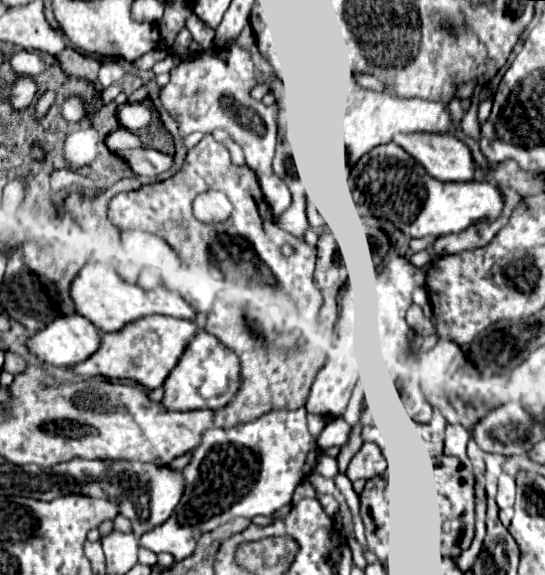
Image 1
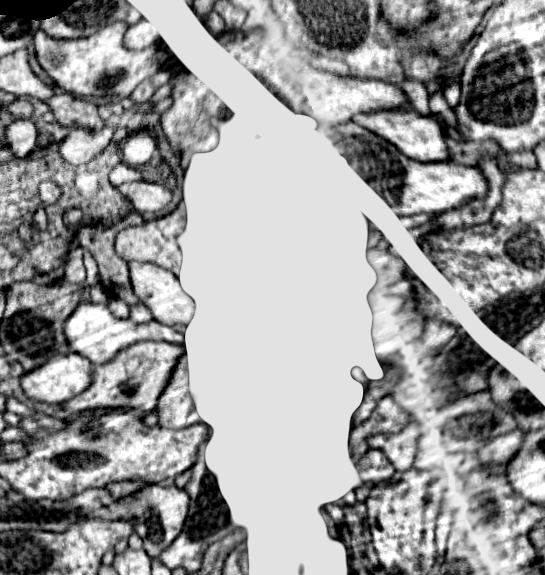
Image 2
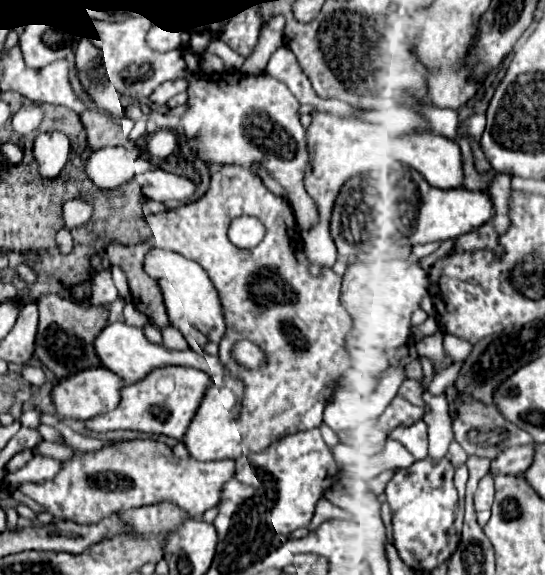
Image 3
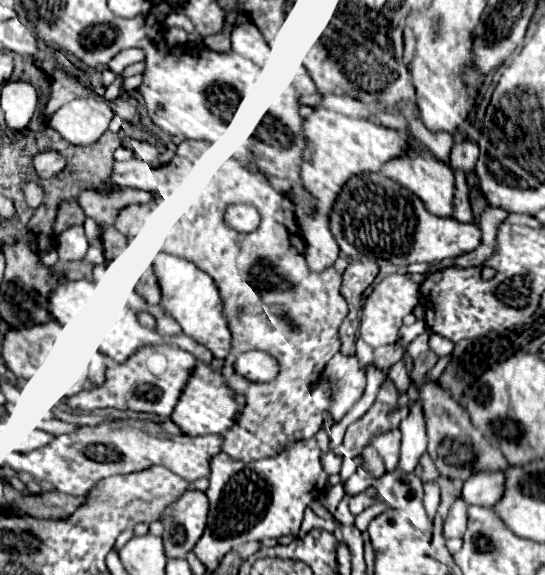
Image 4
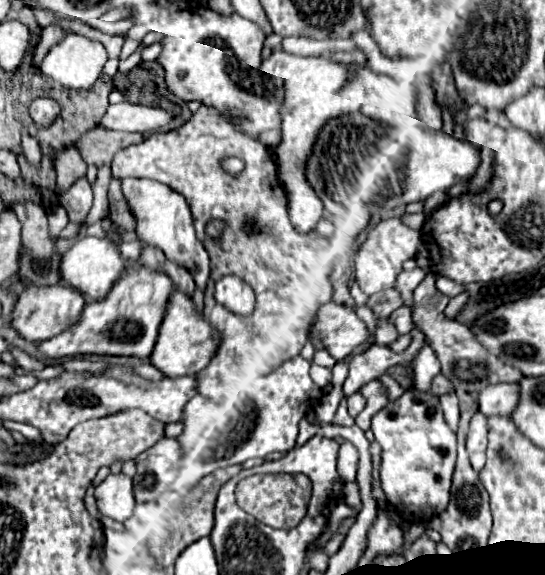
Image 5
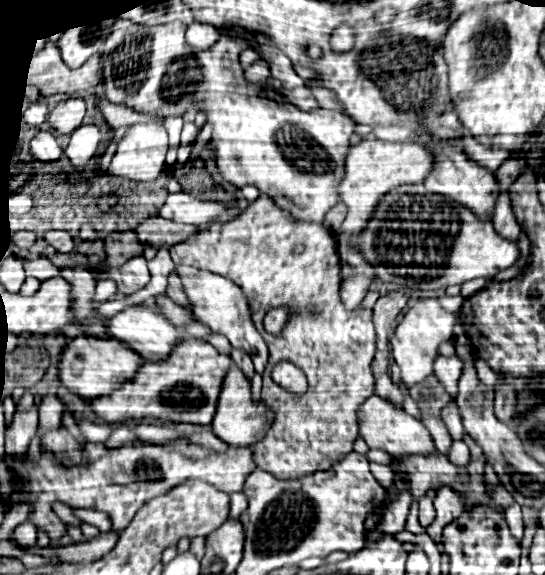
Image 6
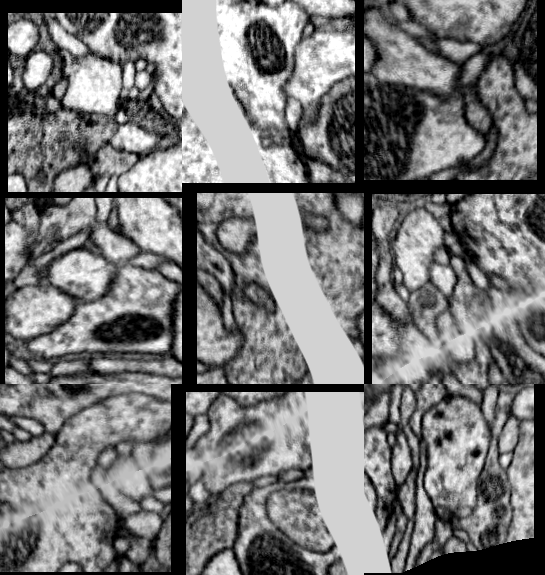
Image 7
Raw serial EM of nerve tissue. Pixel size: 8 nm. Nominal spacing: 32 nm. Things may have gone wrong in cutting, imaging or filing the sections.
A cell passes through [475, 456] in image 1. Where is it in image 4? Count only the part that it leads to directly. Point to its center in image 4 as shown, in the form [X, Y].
[426, 470]

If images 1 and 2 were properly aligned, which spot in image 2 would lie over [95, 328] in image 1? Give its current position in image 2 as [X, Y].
[91, 363]

